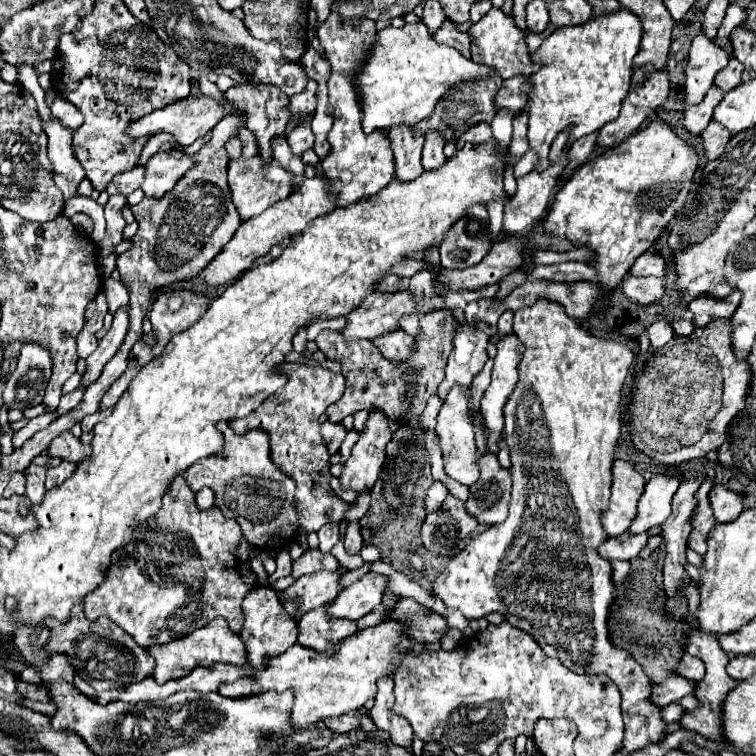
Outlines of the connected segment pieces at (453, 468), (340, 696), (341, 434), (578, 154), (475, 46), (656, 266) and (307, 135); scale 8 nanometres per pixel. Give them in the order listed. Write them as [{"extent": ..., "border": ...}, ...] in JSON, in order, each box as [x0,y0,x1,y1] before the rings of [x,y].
[{"extent":[437,387,479,485],"border":[[[453,387],[447,399],[443,401],[443,407],[437,417],[437,435],[439,435],[439,445],[443,453],[443,463],[445,463],[445,473],[451,479],[457,479],[463,485],[471,485],[477,481],[479,471],[477,471],[477,447],[475,447],[475,435],[473,435],[473,425],[471,417],[467,415],[467,391],[461,387]]]},{"extent":[217,621,405,729],"border":[[[383,621],[379,625],[367,627],[361,633],[355,633],[341,641],[337,653],[317,653],[313,649],[301,647],[295,643],[283,655],[275,657],[267,669],[257,671],[249,677],[243,677],[233,683],[221,683],[217,693],[223,697],[249,697],[261,695],[265,691],[275,690],[278,693],[293,689],[293,725],[297,729],[305,729],[305,725],[319,723],[331,715],[343,715],[349,711],[357,711],[365,705],[365,701],[373,699],[377,693],[377,679],[393,675],[393,671],[401,665],[405,657],[395,647],[403,639],[403,627],[393,621]]]},{"extent":[321,421,345,455],"border":[[[325,421],[325,423],[321,425],[321,433],[323,433],[323,439],[325,439],[325,443],[327,443],[329,453],[331,453],[331,455],[337,453],[339,447],[341,447],[341,443],[343,443],[343,439],[345,439],[345,427],[343,427],[341,423]]]},{"extent":[567,133,597,167],"border":[[[593,133],[589,137],[581,137],[581,141],[575,141],[573,147],[567,153],[569,155],[569,163],[575,165],[575,167],[583,165],[591,157],[591,153],[595,151],[595,139],[597,139],[597,133]]]},{"extent":[469,9,539,79],"border":[[[491,9],[479,23],[475,23],[469,29],[469,35],[473,39],[471,41],[473,61],[493,67],[501,79],[509,79],[515,75],[529,77],[529,75],[537,73],[539,65],[531,61],[531,55],[529,55],[527,45],[525,45],[525,33],[519,31],[517,25],[513,23],[513,17],[505,15],[501,9]]]},{"extent":[629,251,665,277],"border":[[[645,251],[643,257],[637,257],[637,261],[635,261],[635,265],[631,267],[629,273],[635,275],[635,277],[637,277],[637,275],[663,277],[663,275],[665,275],[665,261],[663,261],[659,255]]]},{"extent":[287,121,315,157],"border":[[[305,121],[301,127],[295,127],[295,129],[291,131],[291,135],[287,137],[287,143],[289,143],[293,155],[299,155],[299,157],[301,157],[307,149],[311,149],[313,143],[315,143],[315,137],[313,137],[313,131],[311,131],[309,121]]]}]

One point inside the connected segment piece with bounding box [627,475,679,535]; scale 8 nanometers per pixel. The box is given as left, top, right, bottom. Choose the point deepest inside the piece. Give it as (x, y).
(654, 507)

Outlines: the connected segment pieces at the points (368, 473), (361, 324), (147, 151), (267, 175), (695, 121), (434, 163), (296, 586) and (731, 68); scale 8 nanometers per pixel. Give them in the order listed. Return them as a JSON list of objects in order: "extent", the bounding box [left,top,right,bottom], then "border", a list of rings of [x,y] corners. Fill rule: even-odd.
[{"extent":[339,411,391,495],"border":[[[381,411],[369,413],[367,429],[355,443],[351,457],[339,475],[341,489],[353,489],[357,495],[373,489],[385,461],[385,445],[391,439],[389,421]]]},{"extent":[341,291,415,339],"border":[[[409,291],[403,293],[371,293],[365,301],[347,313],[347,325],[341,331],[347,339],[373,339],[377,335],[399,329],[399,319],[405,313],[415,313],[413,297]]]},{"extent":[137,135,173,167],"border":[[[155,135],[151,141],[147,141],[145,147],[143,147],[143,153],[141,153],[139,161],[137,161],[137,167],[145,167],[145,161],[149,161],[149,157],[151,157],[153,153],[157,153],[159,147],[161,147],[165,141],[171,141],[171,139],[173,139],[171,135]]]},{"extent":[229,157,293,221],"border":[[[229,157],[229,189],[231,189],[231,199],[233,199],[233,205],[237,207],[241,221],[259,215],[273,203],[289,197],[291,177],[293,175],[289,171],[285,171],[275,159],[269,165],[265,165],[261,161],[261,157],[251,157],[251,159]]]},{"extent":[683,87,723,135],"border":[[[711,87],[705,99],[683,113],[683,127],[691,135],[699,135],[711,121],[715,105],[723,99],[723,93],[717,87]]]},{"extent":[421,133,445,169],"border":[[[429,133],[423,145],[423,157],[421,157],[423,169],[439,169],[445,163],[443,155],[443,139],[437,133]]]},{"extent":[279,571,341,619],"border":[[[317,571],[311,575],[303,575],[289,589],[285,589],[279,601],[281,605],[285,601],[291,601],[297,607],[295,619],[299,619],[303,613],[331,603],[339,595],[339,577],[341,575],[337,571]],[[297,599],[301,599],[301,603],[297,603]]]},{"extent":[713,59,743,93],"border":[[[731,59],[731,61],[727,63],[727,67],[717,73],[717,77],[715,77],[713,83],[715,83],[723,93],[727,93],[729,89],[735,89],[735,87],[741,83],[741,71],[743,71],[743,65],[741,65],[739,61]]]}]

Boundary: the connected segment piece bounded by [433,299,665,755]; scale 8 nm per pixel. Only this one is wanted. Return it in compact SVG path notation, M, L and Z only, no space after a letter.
M537 299L531 307L515 311L513 333L525 345L525 353L523 353L523 359L519 363L519 383L517 383L515 391L511 393L511 397L509 397L509 401L505 405L505 443L507 443L509 453L511 453L511 479L513 479L513 491L511 491L511 501L509 501L509 517L503 523L493 525L487 531L483 531L481 535L477 535L475 539L471 539L463 547L463 551L451 559L451 563L447 565L447 569L435 579L435 583L433 583L433 595L439 597L447 607L463 611L463 615L467 619L481 619L487 613L497 611L513 627L523 629L525 633L529 633L549 657L561 659L561 663L565 667L591 669L593 673L607 675L619 687L619 691L621 691L621 713L623 713L623 723L625 723L625 741L623 741L619 753L627 755L627 751L633 751L633 749L657 743L665 735L665 731L663 731L665 729L665 721L661 719L659 707L655 707L649 701L651 681L643 673L641 665L627 651L613 647L613 643L609 641L607 617L609 617L609 607L611 607L611 603L615 599L615 589L613 589L613 581L611 581L611 565L609 565L609 561L601 559L597 555L597 547L607 539L607 535L605 535L605 531L601 527L601 513L607 509L607 501L609 501L613 449L615 449L615 443L619 439L621 387L623 387L623 381L625 381L625 377L629 375L629 371L631 371L631 367L635 363L635 355L633 355L633 351L629 351L621 343L615 343L615 341L609 341L609 339L597 339L597 337L589 335L587 331L581 329L581 325L575 319L571 319L571 317L565 315L565 309L561 305L557 305L553 301L547 301L547 299Z

